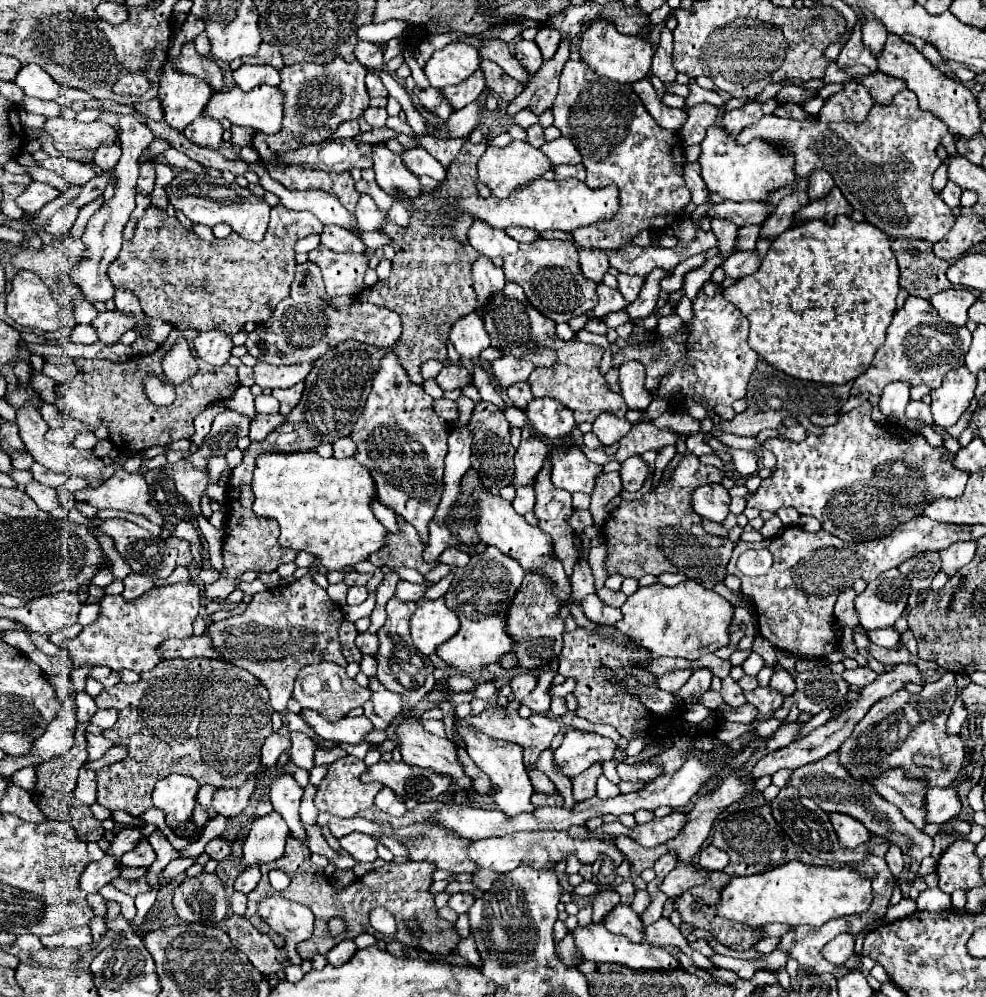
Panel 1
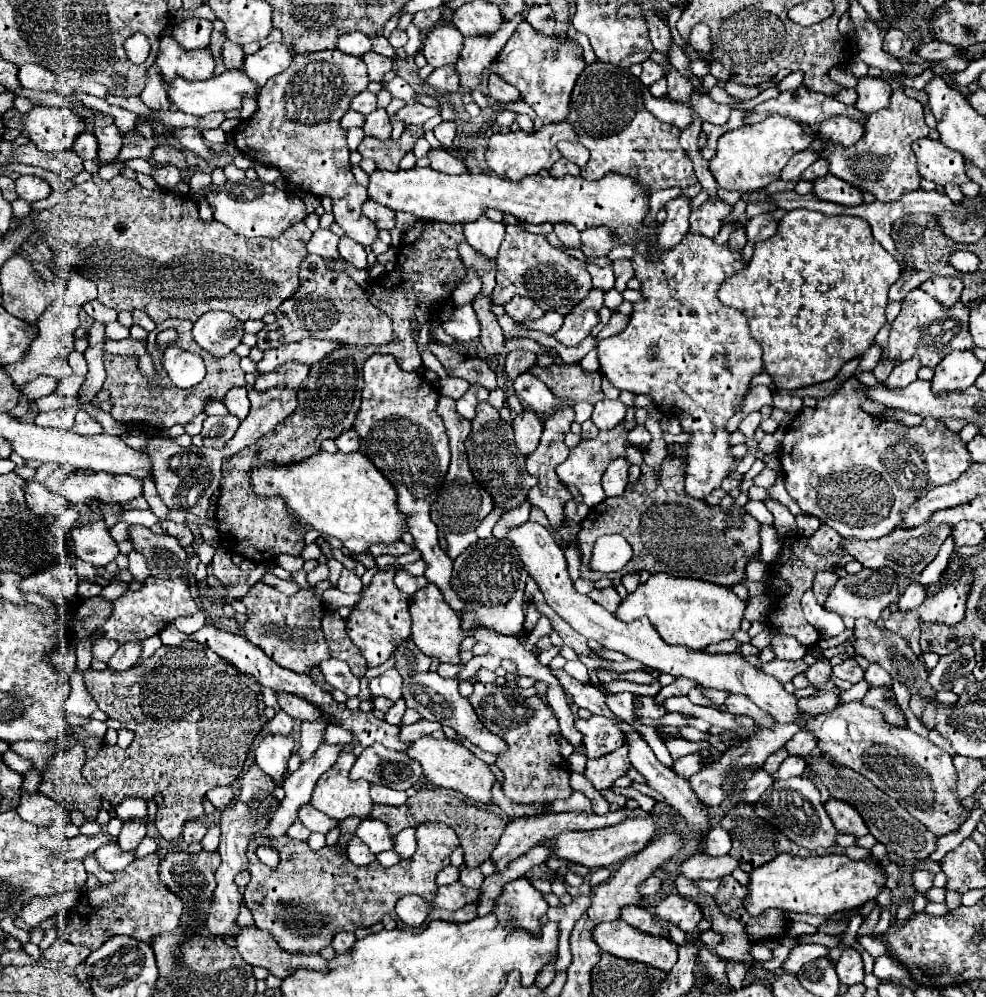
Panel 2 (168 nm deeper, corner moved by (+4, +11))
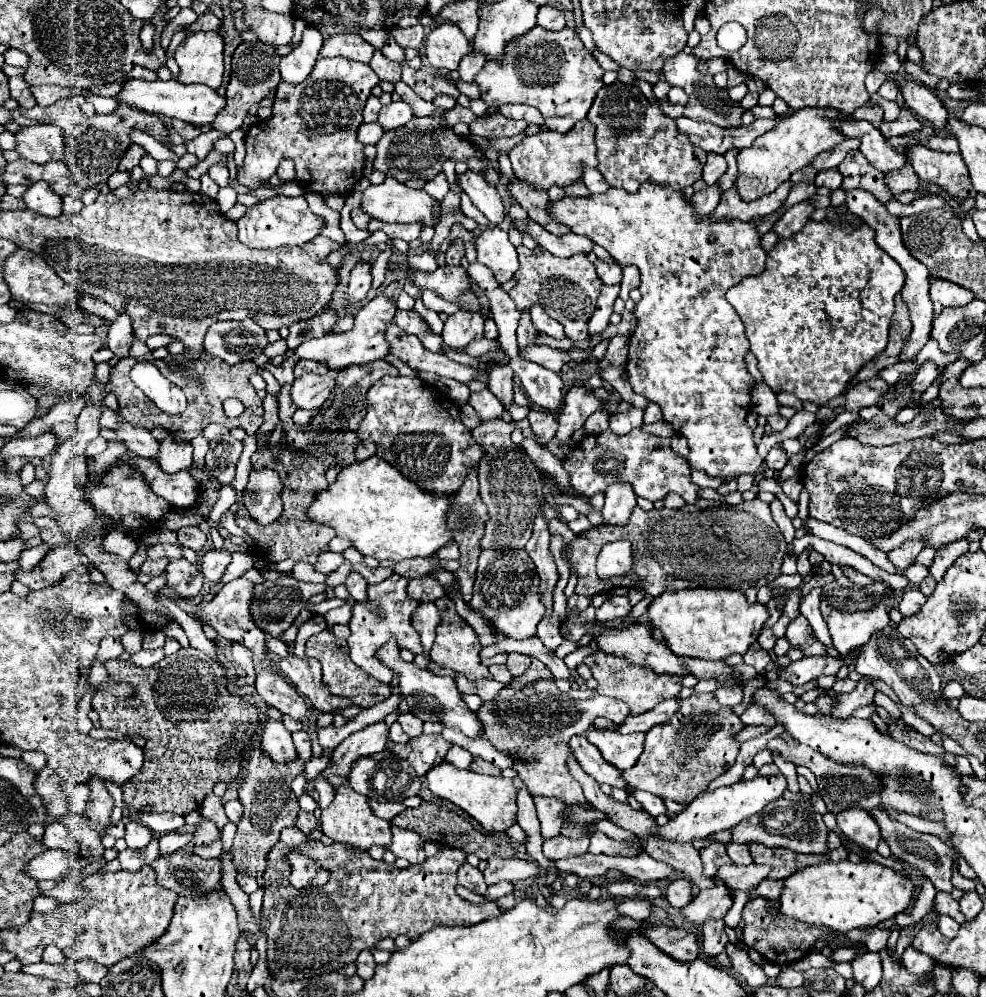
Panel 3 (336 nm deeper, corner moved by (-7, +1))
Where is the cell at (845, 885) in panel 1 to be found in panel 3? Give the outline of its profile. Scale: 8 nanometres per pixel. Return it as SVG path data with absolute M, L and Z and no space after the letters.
M822 862L818 866L806 866L786 878L784 892L780 896L780 912L810 926L828 926L836 932L850 932L854 928L876 926L884 920L906 912L914 896L914 884L900 872L874 862Z

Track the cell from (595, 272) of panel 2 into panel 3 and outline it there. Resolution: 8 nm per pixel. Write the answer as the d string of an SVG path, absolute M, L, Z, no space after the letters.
M598 258L594 262L594 266L596 266L596 274L600 276L600 280L604 284L618 284L622 280L622 268L620 268L620 264L616 264L616 262L604 262L604 260Z

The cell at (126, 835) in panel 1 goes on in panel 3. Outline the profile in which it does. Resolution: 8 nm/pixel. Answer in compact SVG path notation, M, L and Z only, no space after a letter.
M46 850L26 864L24 874L34 880L62 880L74 858L76 856L66 854L64 850Z

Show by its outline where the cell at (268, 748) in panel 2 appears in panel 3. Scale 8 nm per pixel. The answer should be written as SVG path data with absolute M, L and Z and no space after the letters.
M268 718L262 728L262 748L270 754L272 760L278 762L294 760L298 756L290 732L284 728L280 720L272 720L272 718Z

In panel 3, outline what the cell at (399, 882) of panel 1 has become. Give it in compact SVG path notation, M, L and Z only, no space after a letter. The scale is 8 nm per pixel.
M310 838L306 844L298 846L296 850L312 856L322 868L326 868L330 872L330 880L324 886L300 888L300 890L296 890L288 882L290 868L284 856L290 850L292 848L282 842L278 842L270 850L268 866L264 872L266 896L260 910L262 930L266 932L266 938L268 938L266 964L268 964L270 976L280 980L302 980L302 978L312 978L326 972L338 972L346 964L354 962L362 950L374 948L374 944L380 942L382 938L396 938L400 934L406 934L412 940L416 940L424 932L432 930L434 926L472 926L500 914L500 908L494 902L488 902L488 906L476 906L472 902L462 900L456 894L454 890L456 870L466 862L466 854L456 848L442 848L436 856L428 858L426 862L400 870L394 864L386 864L370 858L368 852L358 852L358 856L354 856L354 852L346 852L342 844L326 846L320 840Z

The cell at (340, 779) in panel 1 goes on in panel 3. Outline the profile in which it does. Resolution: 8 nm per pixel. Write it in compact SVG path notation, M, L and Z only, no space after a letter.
M350 786L336 788L336 796L334 796L332 804L326 810L322 810L320 822L322 822L322 832L328 838L332 838L338 844L344 844L346 848L350 848L354 852L368 852L372 846L388 848L392 844L390 822L374 816L374 812L370 812L368 798L354 792Z

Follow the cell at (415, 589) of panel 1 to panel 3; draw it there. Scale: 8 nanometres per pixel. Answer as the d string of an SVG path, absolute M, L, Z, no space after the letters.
M422 576L422 578L410 580L408 592L410 592L410 598L414 598L418 602L434 602L444 596L444 588L432 576Z

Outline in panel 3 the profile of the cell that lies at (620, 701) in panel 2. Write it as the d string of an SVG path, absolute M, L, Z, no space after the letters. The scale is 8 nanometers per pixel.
M504 686L500 698L496 698L494 702L486 702L478 710L478 718L486 726L486 738L498 750L508 750L518 758L528 756L528 764L516 764L514 770L528 786L532 796L554 796L568 806L586 802L580 784L568 774L566 768L568 740L576 734L584 734L596 718L606 718L620 724L630 714L626 704L600 694L594 694L594 698L588 700L572 700L566 692L556 692L548 696L526 696L522 690L514 690L510 686Z

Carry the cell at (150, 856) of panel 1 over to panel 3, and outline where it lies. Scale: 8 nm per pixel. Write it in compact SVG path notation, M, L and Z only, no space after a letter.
M128 822L126 824L124 840L128 842L128 848L132 848L132 850L144 848L152 840L152 836L154 836L154 832L148 826L142 826L138 822Z

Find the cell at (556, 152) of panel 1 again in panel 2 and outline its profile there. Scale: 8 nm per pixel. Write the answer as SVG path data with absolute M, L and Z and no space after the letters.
M559 142L559 152L563 158L567 158L569 162L575 162L577 166L585 166L587 160L589 160L589 154L587 154L587 148L579 142Z

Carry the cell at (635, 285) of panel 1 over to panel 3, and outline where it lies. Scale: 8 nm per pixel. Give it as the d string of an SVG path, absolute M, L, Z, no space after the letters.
M624 266L624 268L622 268L620 298L622 298L622 300L628 300L628 298L630 298L628 292L630 292L632 288L638 288L638 286L640 286L640 272L638 272L638 268L634 268L634 266Z

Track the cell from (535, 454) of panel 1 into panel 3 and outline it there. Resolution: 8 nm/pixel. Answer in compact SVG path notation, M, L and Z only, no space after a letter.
M532 408L530 414L528 414L528 420L532 424L532 430L534 434L538 436L538 444L546 444L554 438L556 430L558 430L558 420L554 416L554 412L546 412L546 410L538 410L538 408Z

